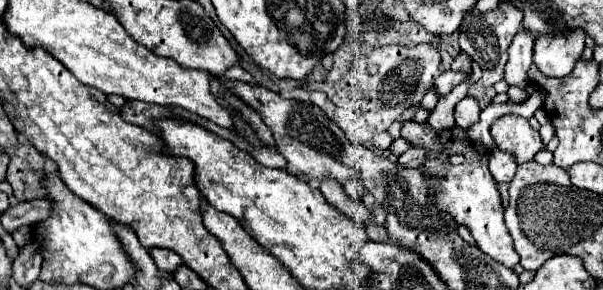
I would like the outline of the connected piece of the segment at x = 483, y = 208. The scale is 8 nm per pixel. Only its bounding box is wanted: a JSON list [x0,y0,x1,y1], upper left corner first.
[401,121,519,269]

